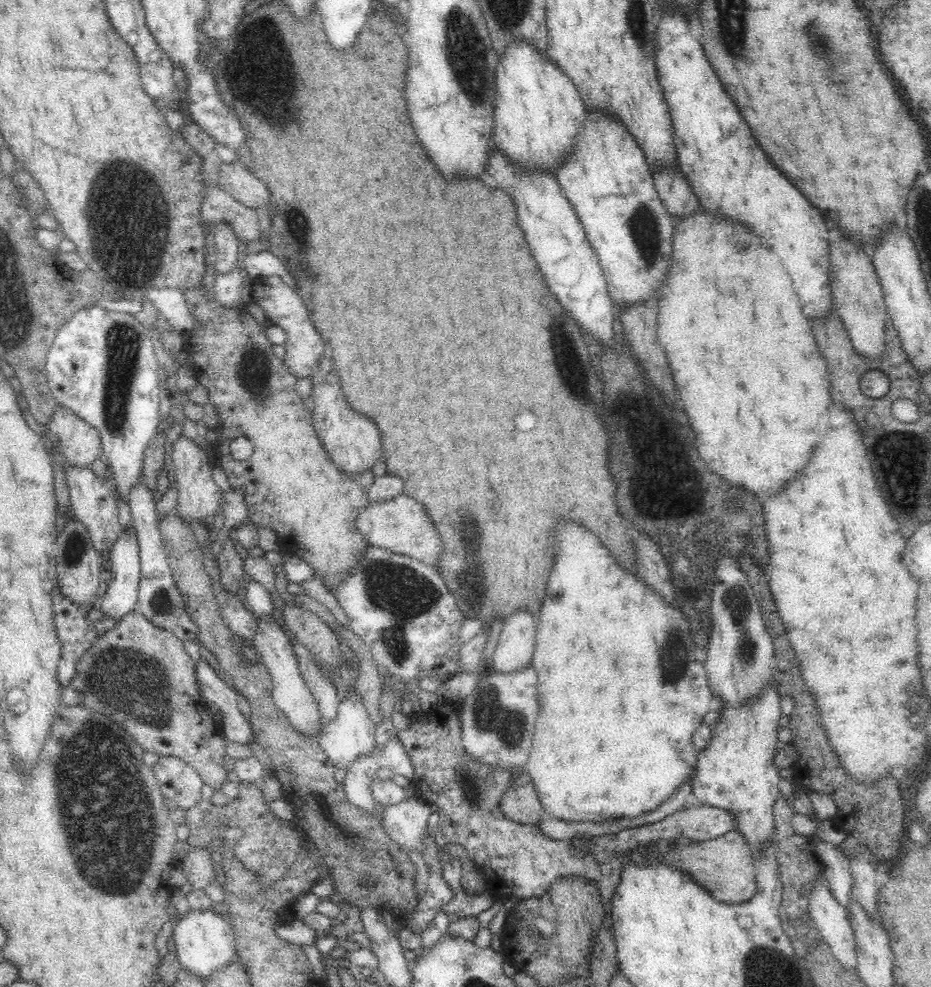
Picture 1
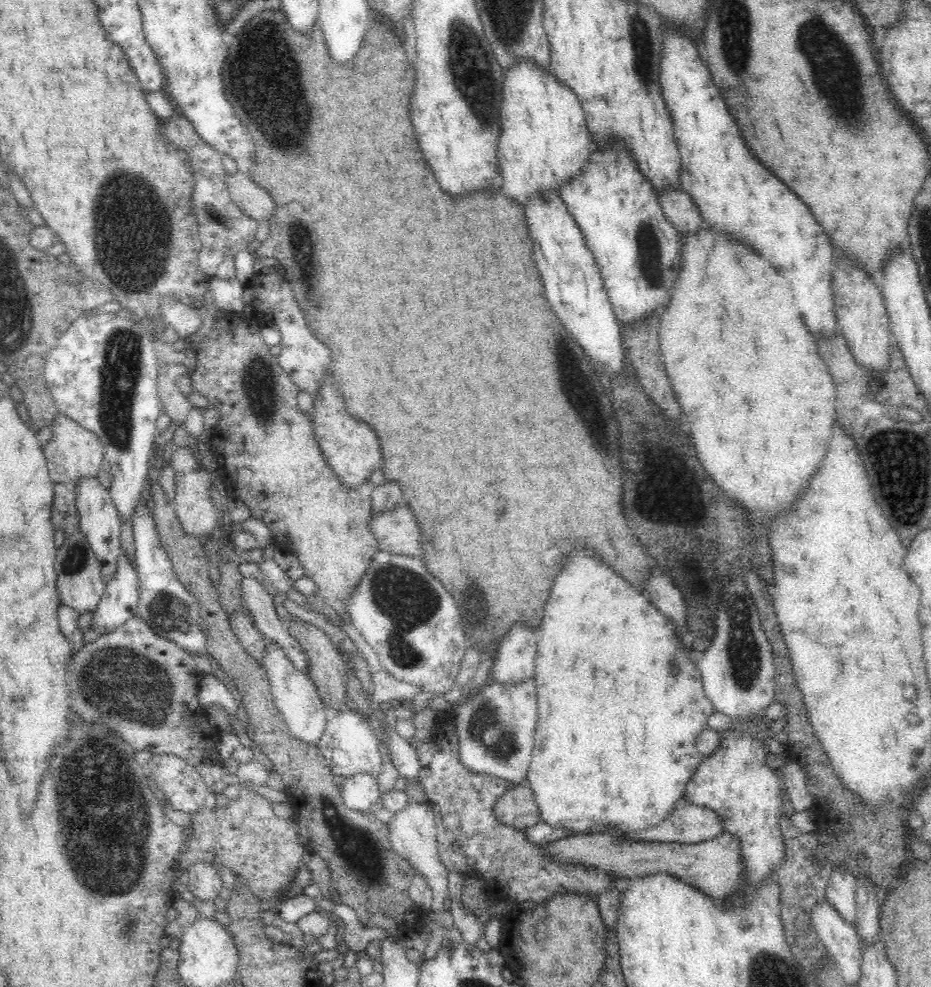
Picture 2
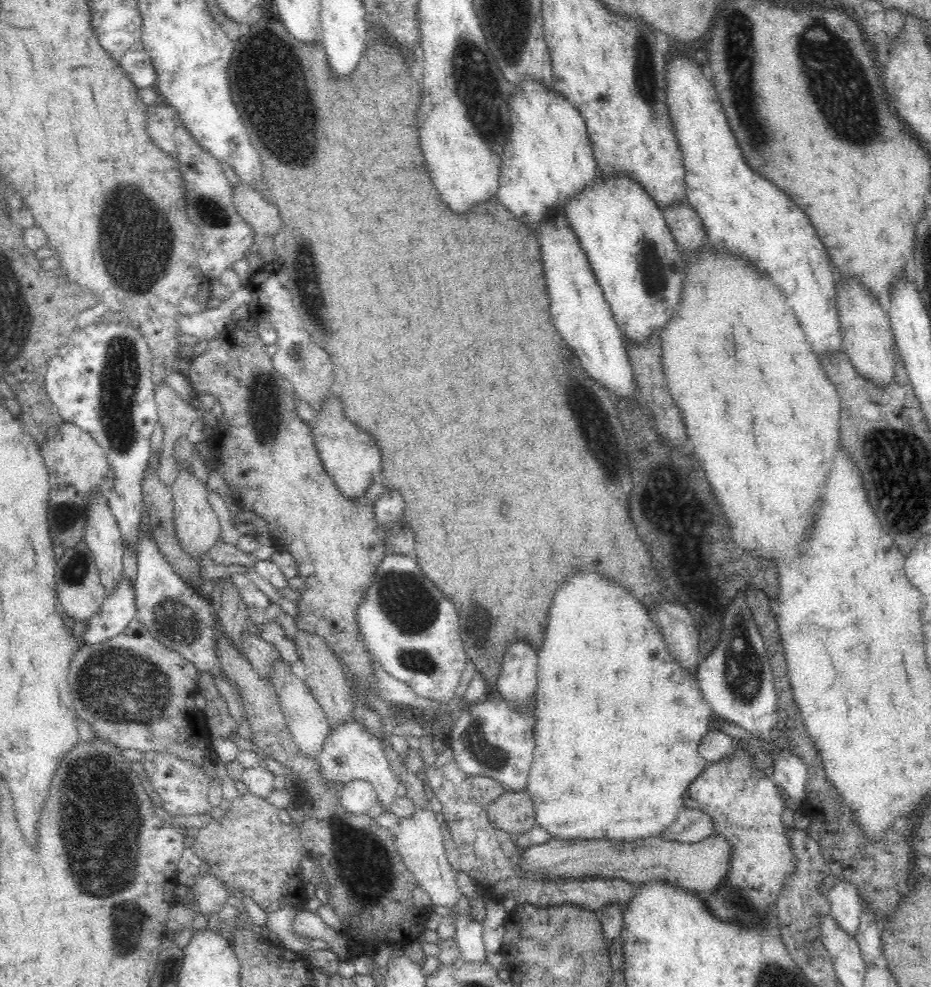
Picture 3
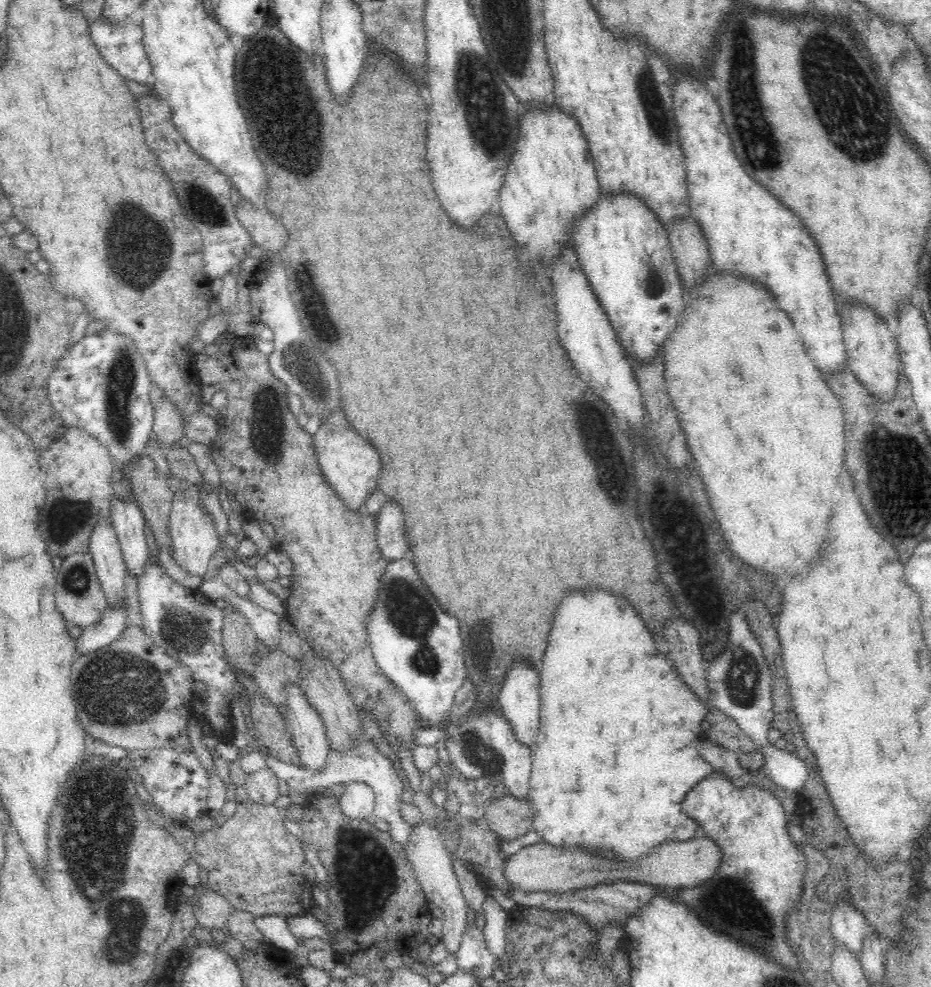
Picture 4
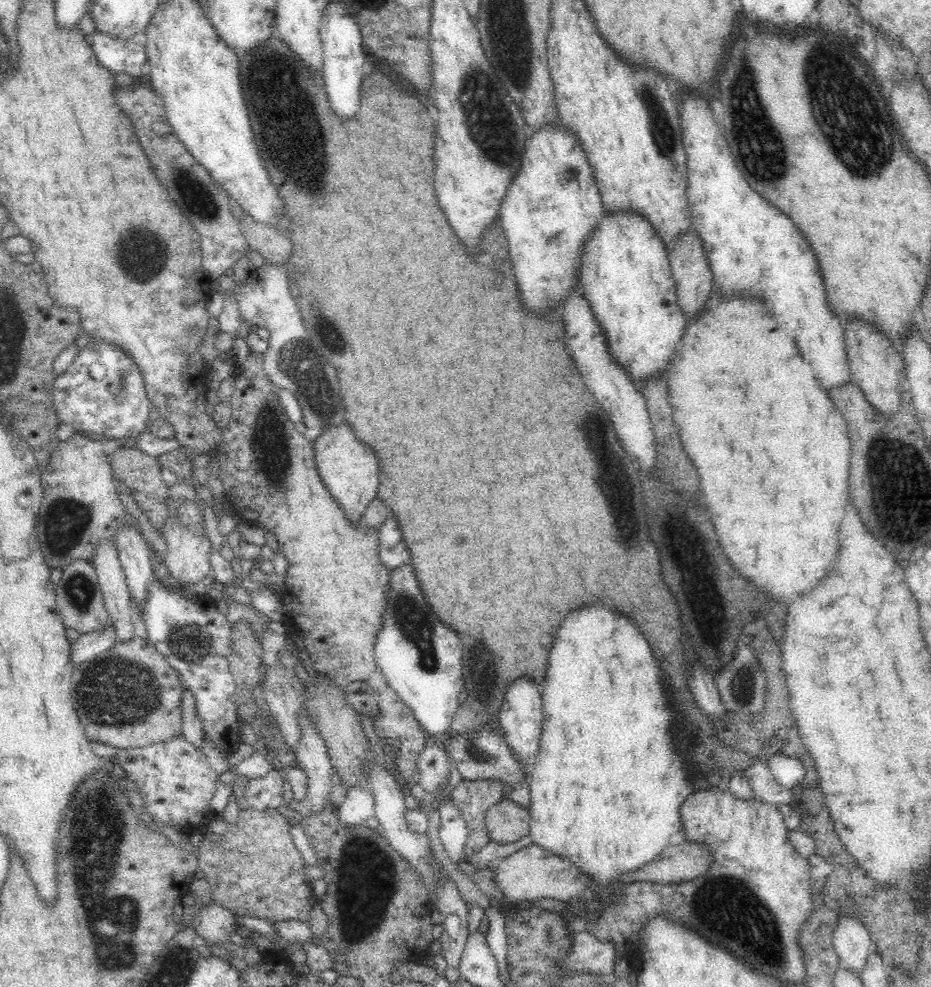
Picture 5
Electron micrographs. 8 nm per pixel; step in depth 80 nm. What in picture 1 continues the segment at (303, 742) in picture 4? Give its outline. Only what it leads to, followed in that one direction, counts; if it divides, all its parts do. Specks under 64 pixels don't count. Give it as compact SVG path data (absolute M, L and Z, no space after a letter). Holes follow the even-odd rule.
M275 619L271 621L258 621L256 636L254 636L255 650L259 655L259 662L265 665L272 681L272 699L274 705L279 709L281 716L285 716L290 726L304 737L314 737L320 734L324 719L318 707L316 697L308 688L306 681L301 676L299 663L293 652L291 642L284 634L287 629L280 627Z

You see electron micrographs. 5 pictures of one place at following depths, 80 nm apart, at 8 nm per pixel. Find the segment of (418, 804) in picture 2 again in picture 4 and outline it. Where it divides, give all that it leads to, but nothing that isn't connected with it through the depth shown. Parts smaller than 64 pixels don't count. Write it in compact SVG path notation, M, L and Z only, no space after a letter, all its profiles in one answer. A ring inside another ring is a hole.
M400 803L400 812L404 821L413 827L409 845L405 846L405 853L414 869L417 881L425 892L426 900L429 903L436 904L442 911L443 927L441 938L436 941L442 942L448 955L456 956L460 948L463 932L466 925L468 925L468 906L460 891L460 883L458 883L457 876L452 868L452 861L448 856L448 851L444 849L442 835L434 825L430 825L428 822L423 823L425 816L412 803Z

